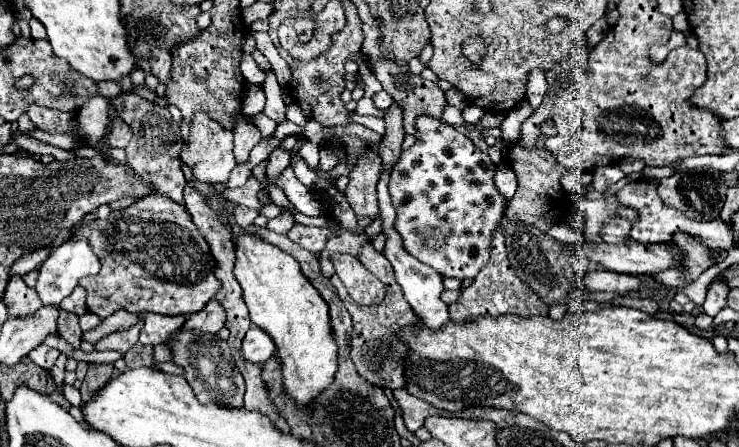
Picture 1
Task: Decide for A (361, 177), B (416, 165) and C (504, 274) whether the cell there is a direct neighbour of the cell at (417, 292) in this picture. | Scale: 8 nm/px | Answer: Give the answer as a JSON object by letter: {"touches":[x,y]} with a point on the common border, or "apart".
{"A":{"touches":[376,193]},"B":{"touches":[401,235]},"C":{"touches":[448,313]}}

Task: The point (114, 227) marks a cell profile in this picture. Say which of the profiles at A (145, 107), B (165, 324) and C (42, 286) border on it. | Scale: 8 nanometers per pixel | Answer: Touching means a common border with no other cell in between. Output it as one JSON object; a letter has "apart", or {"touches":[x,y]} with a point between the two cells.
{"A":{"touches":[170,199]},"B":{"touches":[164,314]},"C":{"touches":[92,251]}}

